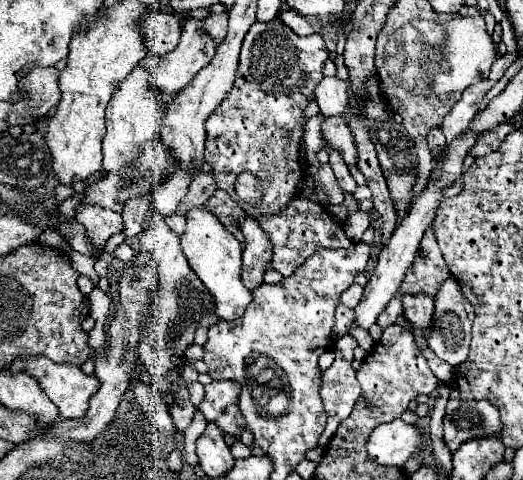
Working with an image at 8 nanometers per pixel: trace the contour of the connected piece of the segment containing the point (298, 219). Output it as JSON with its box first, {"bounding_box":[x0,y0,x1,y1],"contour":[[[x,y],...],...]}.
{"bounding_box":[258,196,352,276],"contour":[[[298,196],[289,202],[282,214],[262,216],[258,222],[262,224],[262,228],[268,232],[270,240],[272,240],[272,246],[274,246],[272,266],[282,276],[290,276],[318,248],[348,248],[352,244],[350,238],[346,236],[344,228],[338,222],[334,222],[334,218],[328,214],[328,210],[322,205],[314,204],[304,196]]]}

